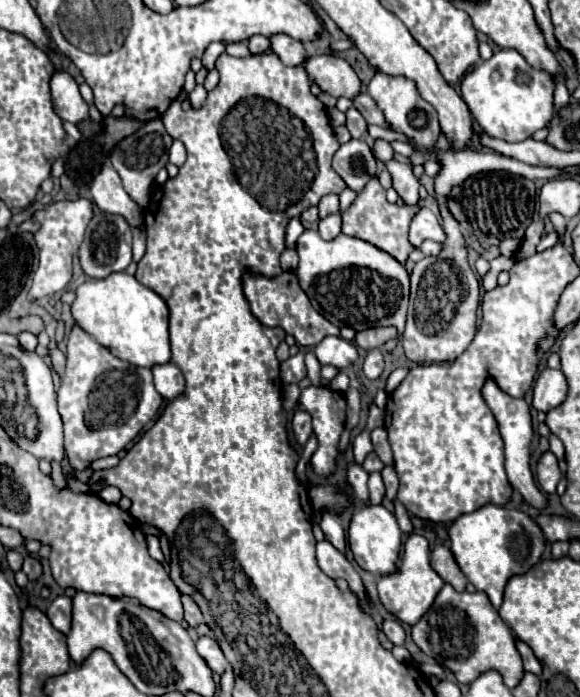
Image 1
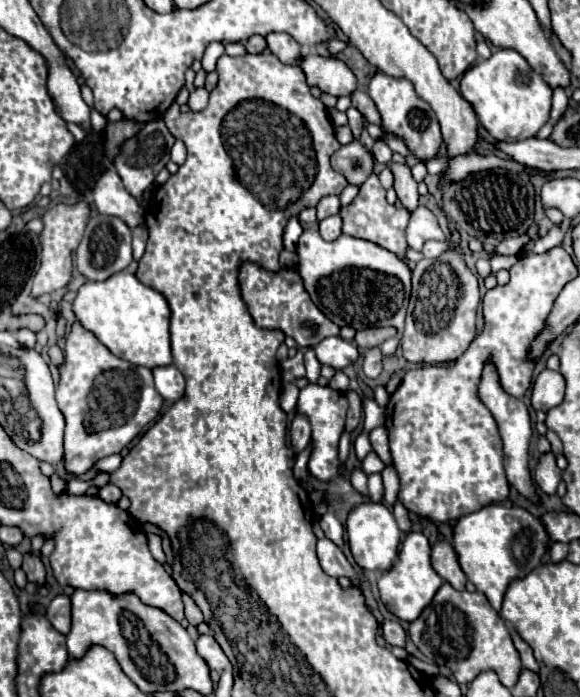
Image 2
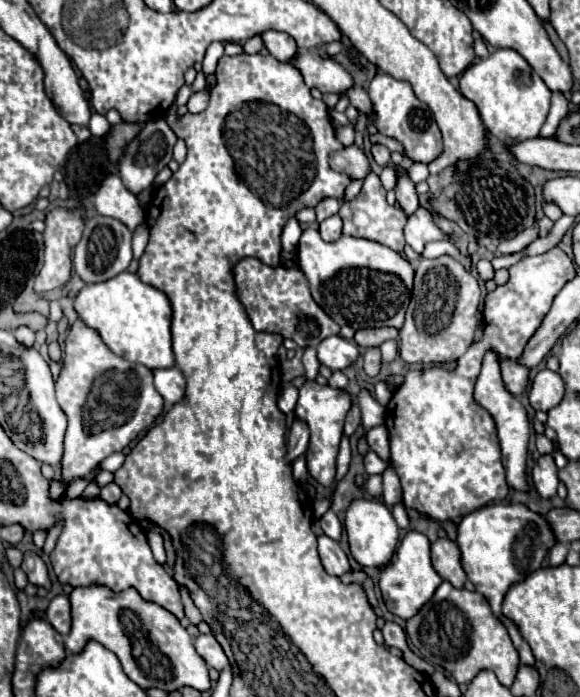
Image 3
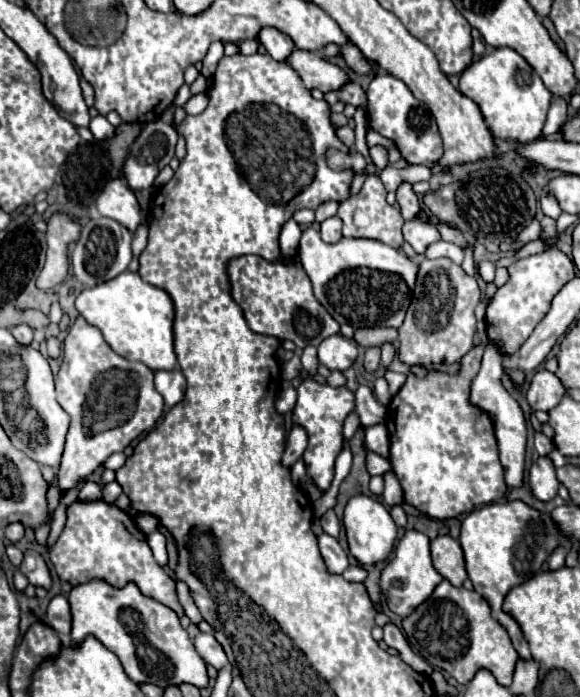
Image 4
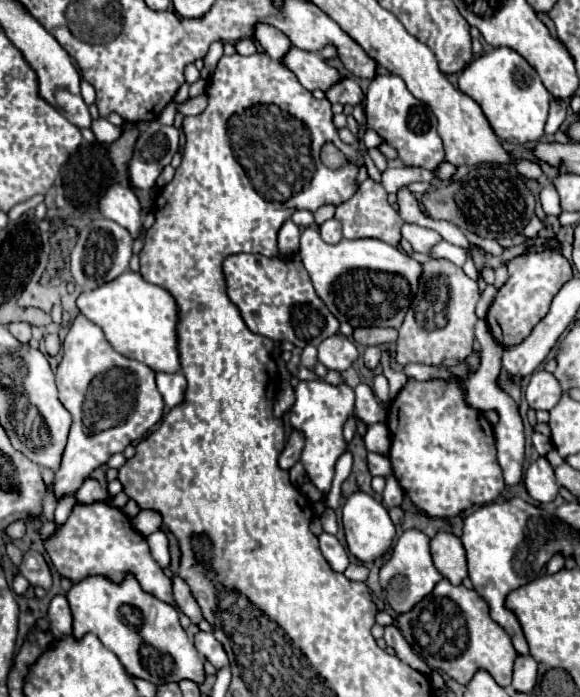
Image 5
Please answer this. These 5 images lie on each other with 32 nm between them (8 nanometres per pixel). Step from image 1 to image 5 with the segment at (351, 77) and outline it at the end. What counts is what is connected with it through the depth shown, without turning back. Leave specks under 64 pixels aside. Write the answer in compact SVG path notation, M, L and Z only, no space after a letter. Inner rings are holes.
M292 46L282 62L298 76L306 90L320 88L326 92L330 86L338 84L338 80L344 80L344 76L336 68L328 66L318 52L306 52Z

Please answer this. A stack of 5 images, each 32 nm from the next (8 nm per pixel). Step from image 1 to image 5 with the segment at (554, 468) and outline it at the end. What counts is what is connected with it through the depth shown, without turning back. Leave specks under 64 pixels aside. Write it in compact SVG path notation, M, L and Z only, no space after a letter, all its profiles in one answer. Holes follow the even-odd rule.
M538 458L526 470L524 484L528 494L538 502L552 502L558 496L558 484L554 478L554 468L546 458Z

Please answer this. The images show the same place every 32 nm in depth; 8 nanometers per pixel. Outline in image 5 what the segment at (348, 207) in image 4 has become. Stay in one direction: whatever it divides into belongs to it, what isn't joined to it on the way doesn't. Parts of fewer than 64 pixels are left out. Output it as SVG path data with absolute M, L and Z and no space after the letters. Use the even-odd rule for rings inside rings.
M368 178L350 200L342 202L336 208L336 218L342 222L344 238L378 238L392 246L398 246L402 240L400 228L402 228L404 220L400 218L398 210L388 204L384 186L380 182L374 182L372 178Z

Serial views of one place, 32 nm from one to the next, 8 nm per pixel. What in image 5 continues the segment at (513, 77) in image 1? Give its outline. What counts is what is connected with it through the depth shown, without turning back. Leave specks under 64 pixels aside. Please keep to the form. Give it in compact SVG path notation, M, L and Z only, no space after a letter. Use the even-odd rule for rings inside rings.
M494 48L476 58L458 80L460 90L482 108L494 134L506 142L538 142L544 136L552 94L544 88L536 70L512 48Z

